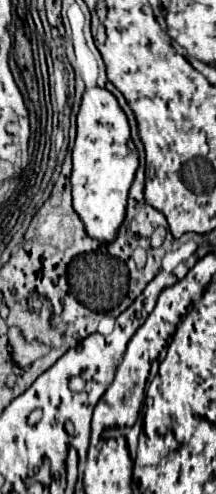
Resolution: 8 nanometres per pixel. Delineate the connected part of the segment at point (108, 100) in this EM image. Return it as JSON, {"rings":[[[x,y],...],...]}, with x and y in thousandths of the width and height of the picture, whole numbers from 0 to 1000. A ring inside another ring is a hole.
{"rings":[[[431,174],[384,190],[356,231],[356,283],[338,296],[338,425],[366,433],[412,482],[514,494],[579,445],[588,397],[644,340],[634,300],[597,275],[588,235],[532,194],[486,178]]]}

